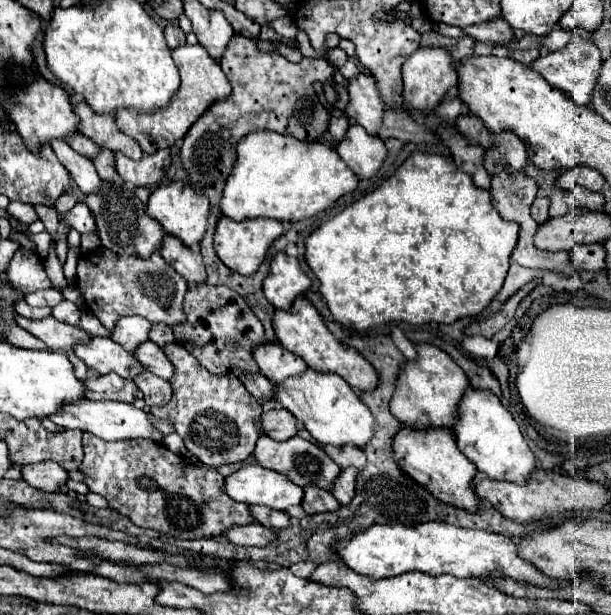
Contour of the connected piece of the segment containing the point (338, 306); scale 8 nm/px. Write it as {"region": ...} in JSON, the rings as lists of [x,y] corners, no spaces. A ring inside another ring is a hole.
{"region":[[[413,152],[399,168],[397,172],[383,182],[379,188],[375,188],[371,194],[365,194],[361,200],[357,200],[353,206],[345,208],[325,224],[321,224],[317,230],[313,230],[305,238],[305,262],[309,264],[311,272],[319,278],[319,292],[323,300],[327,302],[333,318],[341,322],[347,328],[359,328],[359,332],[369,330],[373,326],[381,326],[393,320],[409,322],[409,324],[425,324],[425,322],[443,322],[451,324],[463,316],[477,316],[499,292],[503,286],[503,280],[509,270],[509,256],[511,250],[517,244],[517,222],[503,220],[499,212],[493,206],[493,198],[487,190],[477,188],[469,174],[455,168],[453,160],[441,156],[441,154],[427,154],[427,152]]]}

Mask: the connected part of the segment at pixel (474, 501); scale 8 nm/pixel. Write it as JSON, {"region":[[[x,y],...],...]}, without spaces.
{"region":[[[401,426],[393,436],[391,450],[399,468],[403,468],[403,472],[407,472],[419,484],[423,484],[431,494],[435,494],[435,498],[451,506],[475,512],[475,508],[479,506],[479,498],[475,496],[473,490],[473,478],[477,474],[477,468],[471,464],[471,460],[467,460],[459,452],[451,430],[447,428],[417,430],[411,426]]]}

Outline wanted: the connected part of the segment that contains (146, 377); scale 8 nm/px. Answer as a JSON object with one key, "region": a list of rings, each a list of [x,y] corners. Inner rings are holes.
{"region":[[[141,372],[133,378],[137,388],[145,394],[145,404],[149,406],[165,406],[171,400],[171,384],[151,372]]]}

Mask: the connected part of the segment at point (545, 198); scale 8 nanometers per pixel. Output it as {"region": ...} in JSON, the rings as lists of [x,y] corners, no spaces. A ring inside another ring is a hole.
{"region":[[[539,194],[531,207],[532,217],[535,218],[539,224],[541,224],[541,219],[543,219],[543,222],[546,222],[549,218],[548,210],[549,194]]]}

